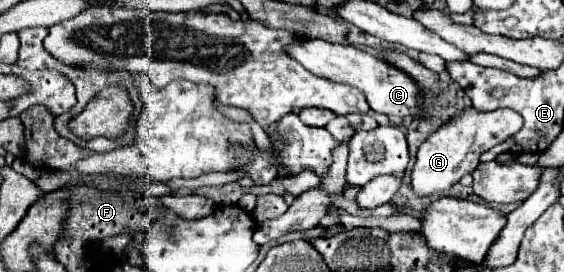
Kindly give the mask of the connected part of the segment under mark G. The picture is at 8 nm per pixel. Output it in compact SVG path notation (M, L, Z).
M475 108L465 110L437 132L433 132L417 150L417 162L411 172L411 188L417 196L433 196L449 190L457 184L465 174L473 174L479 166L479 156L493 148L495 144L507 140L522 128L523 119L520 114L510 108L500 108L495 112L477 112Z

